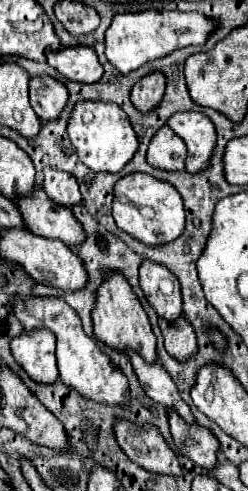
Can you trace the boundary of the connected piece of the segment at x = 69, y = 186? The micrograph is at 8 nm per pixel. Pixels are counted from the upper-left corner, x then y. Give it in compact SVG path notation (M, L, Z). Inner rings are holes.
M52 168L44 170L42 188L50 200L54 200L56 204L68 206L68 208L82 200L76 178L68 172L62 172L62 170L52 170Z

